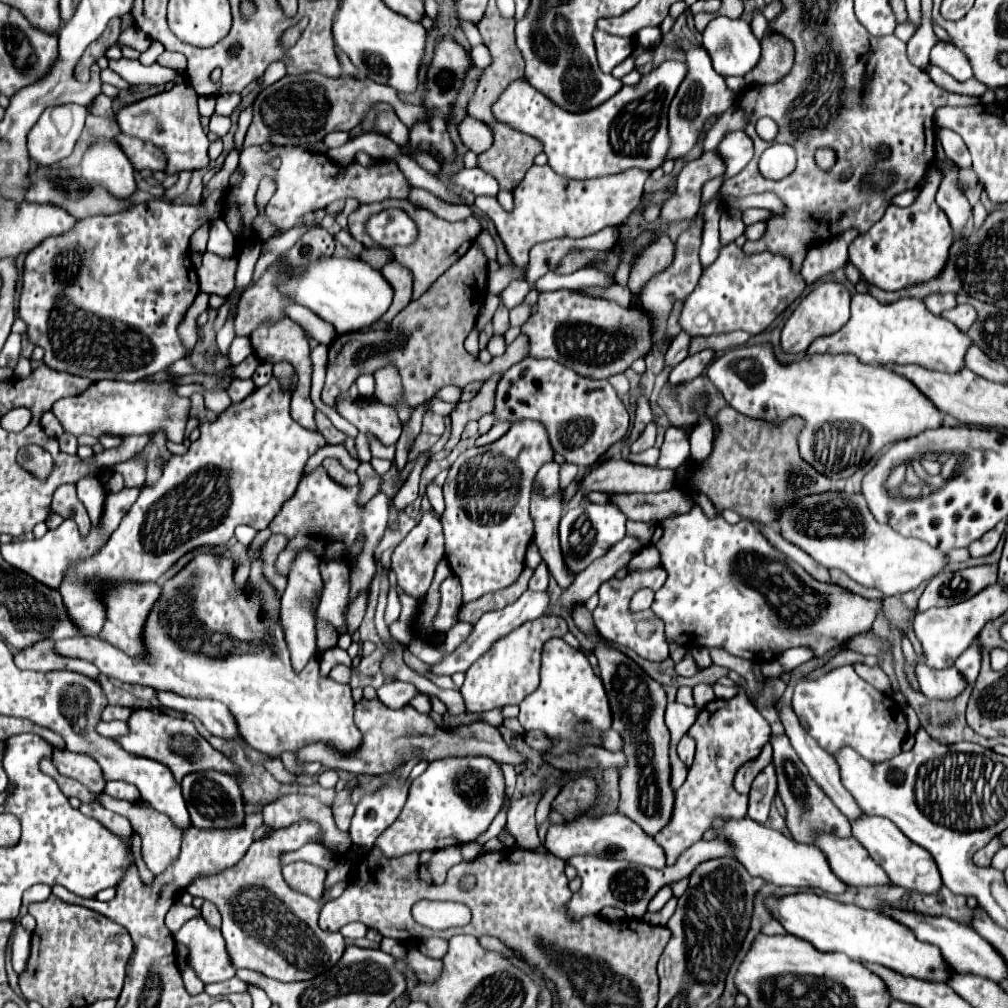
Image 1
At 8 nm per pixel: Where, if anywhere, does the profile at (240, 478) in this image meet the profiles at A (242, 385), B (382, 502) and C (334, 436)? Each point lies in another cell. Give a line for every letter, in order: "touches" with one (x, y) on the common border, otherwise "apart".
A: touches (245, 396)
B: touches (284, 503)
C: touches (322, 436)

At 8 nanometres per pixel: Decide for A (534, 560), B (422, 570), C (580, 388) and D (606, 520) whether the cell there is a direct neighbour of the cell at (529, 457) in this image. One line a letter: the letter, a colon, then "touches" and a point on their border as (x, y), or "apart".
A: touches (525, 553)
B: touches (443, 537)
C: touches (542, 424)
D: apart

